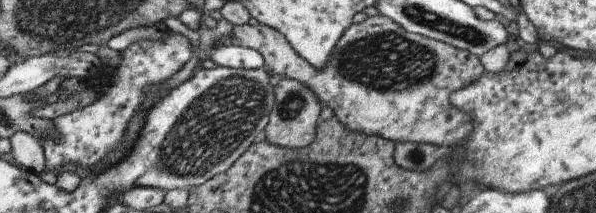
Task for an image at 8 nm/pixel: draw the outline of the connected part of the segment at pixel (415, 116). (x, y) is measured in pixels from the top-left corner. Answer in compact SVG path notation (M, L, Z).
M368 16L359 23L351 23L337 39L325 67L321 70L317 70L302 59L279 31L265 25L233 26L228 39L235 46L257 51L262 56L264 68L274 75L304 84L317 97L319 103L324 103L332 109L338 123L350 131L380 136L393 142L413 141L446 148L448 145L458 143L472 130L469 116L449 102L449 93L481 77L484 69L479 59L469 51L407 32L389 17Z

